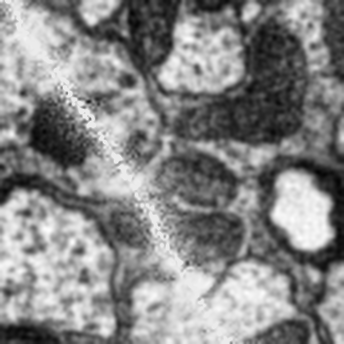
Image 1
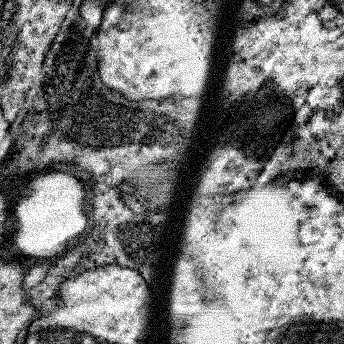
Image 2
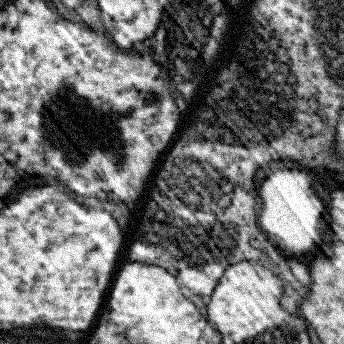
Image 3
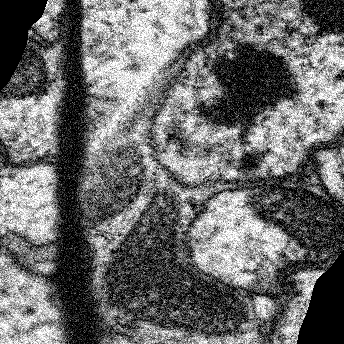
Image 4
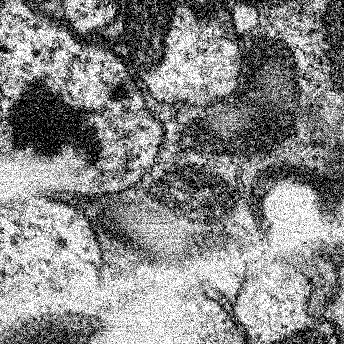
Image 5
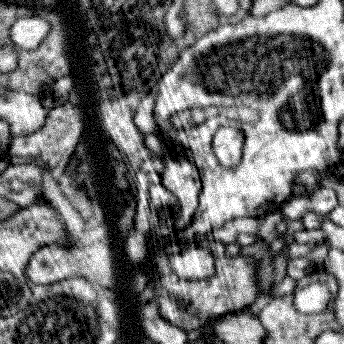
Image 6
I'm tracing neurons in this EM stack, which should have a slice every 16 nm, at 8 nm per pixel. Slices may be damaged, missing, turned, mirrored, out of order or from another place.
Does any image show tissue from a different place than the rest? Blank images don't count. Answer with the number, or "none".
6

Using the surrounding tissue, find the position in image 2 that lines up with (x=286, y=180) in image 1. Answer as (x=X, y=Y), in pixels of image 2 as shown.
(x=66, y=186)

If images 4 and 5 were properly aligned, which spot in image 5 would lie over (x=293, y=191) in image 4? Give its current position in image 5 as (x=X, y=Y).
(x=128, y=45)

